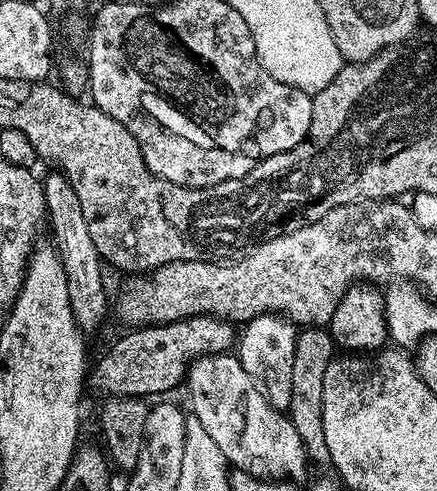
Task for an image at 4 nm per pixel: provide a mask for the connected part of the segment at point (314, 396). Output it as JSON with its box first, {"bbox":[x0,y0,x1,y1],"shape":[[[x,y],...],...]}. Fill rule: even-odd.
{"bbox":[286,325,337,468],"shape":[[[308,325],[297,334],[291,370],[291,398],[286,414],[298,431],[298,437],[302,437],[302,445],[313,468],[327,468],[332,461],[330,449],[326,449],[326,429],[322,429],[322,381],[326,381],[326,369],[337,351],[331,330],[324,327]]]}

